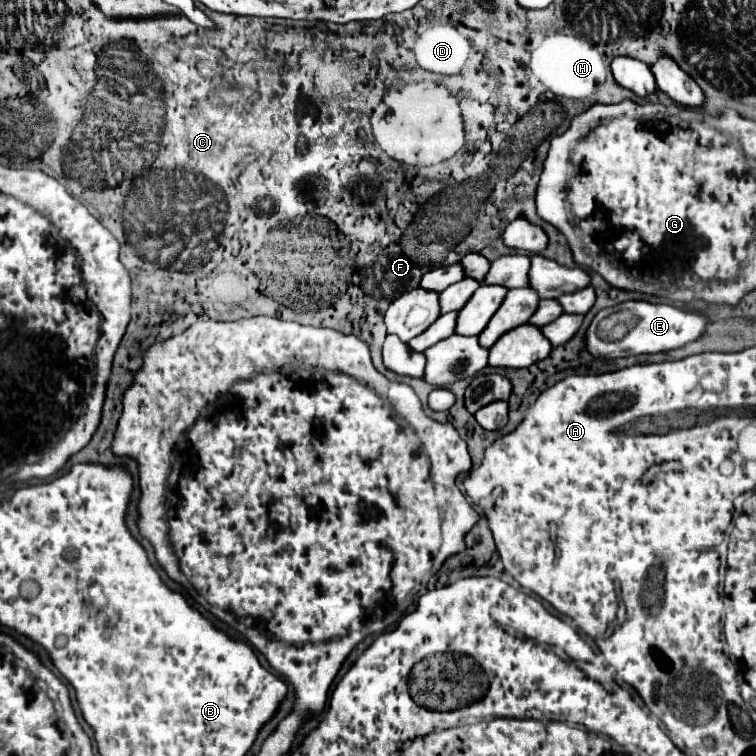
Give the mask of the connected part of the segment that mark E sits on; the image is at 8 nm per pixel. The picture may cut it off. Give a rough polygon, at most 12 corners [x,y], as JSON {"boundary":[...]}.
{"boundary":[[632,300],[636,316],[616,342],[586,330],[594,358],[626,358],[680,348],[708,326],[706,316],[670,304]]}

